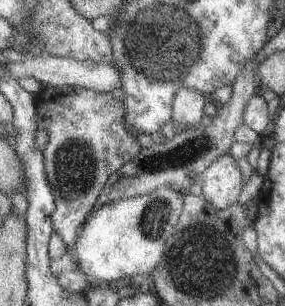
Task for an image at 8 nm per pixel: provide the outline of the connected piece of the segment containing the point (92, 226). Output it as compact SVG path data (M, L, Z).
M161 186L149 194L119 198L109 202L92 213L79 232L75 245L72 245L71 251L76 265L91 282L100 281L110 284L127 276L147 279L151 270L161 262L165 255L169 236L175 229L183 206L184 194L175 192L171 188L165 188L165 186Z

